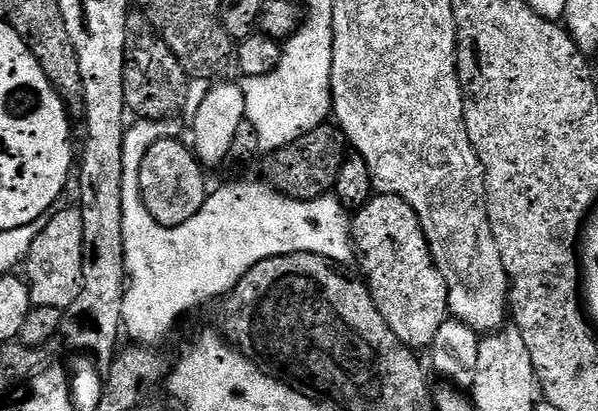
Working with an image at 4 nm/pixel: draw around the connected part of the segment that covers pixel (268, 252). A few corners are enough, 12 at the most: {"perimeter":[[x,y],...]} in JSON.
{"perimeter":[[171,135],[124,138],[122,327],[154,346],[260,262],[349,265],[351,213],[246,180],[165,228],[140,162]]}

